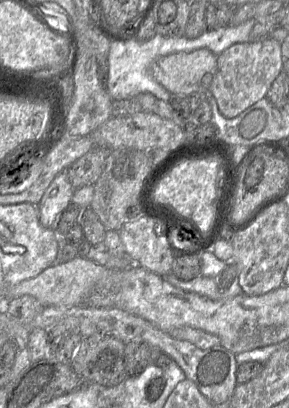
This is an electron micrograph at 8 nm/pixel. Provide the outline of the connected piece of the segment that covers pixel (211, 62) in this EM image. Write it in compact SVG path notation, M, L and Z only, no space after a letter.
M207 49L177 52L152 63L152 75L172 95L208 92L217 69L217 55Z

